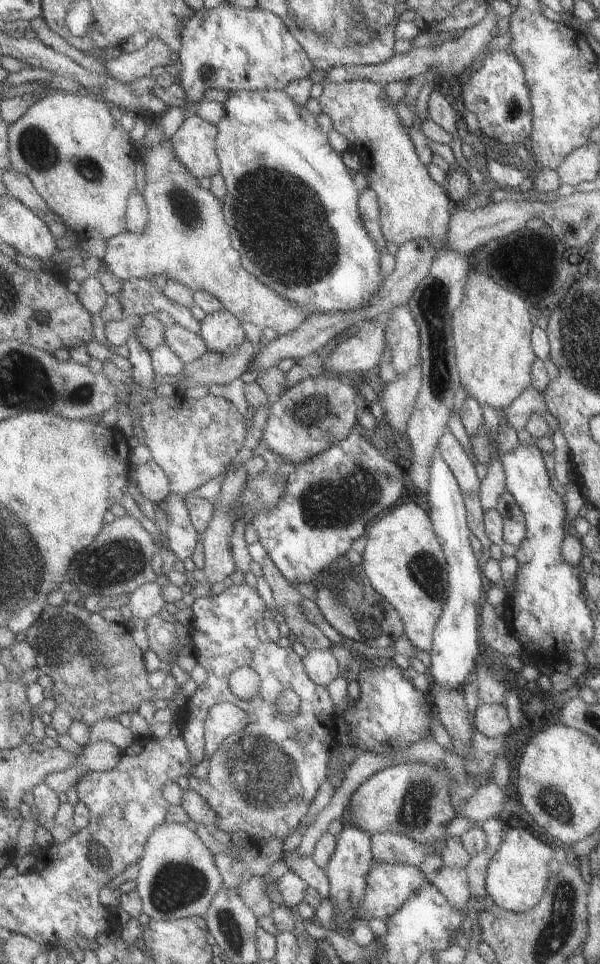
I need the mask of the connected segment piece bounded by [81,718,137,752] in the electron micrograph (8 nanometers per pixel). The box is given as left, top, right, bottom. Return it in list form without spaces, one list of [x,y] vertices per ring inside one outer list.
[[[119,718],[100,720],[90,726],[88,744],[81,748],[83,748],[84,752],[91,743],[107,741],[118,746],[123,752],[128,752],[131,751],[131,746],[136,738],[132,730],[126,728],[123,723],[121,724],[121,722],[119,722]]]

